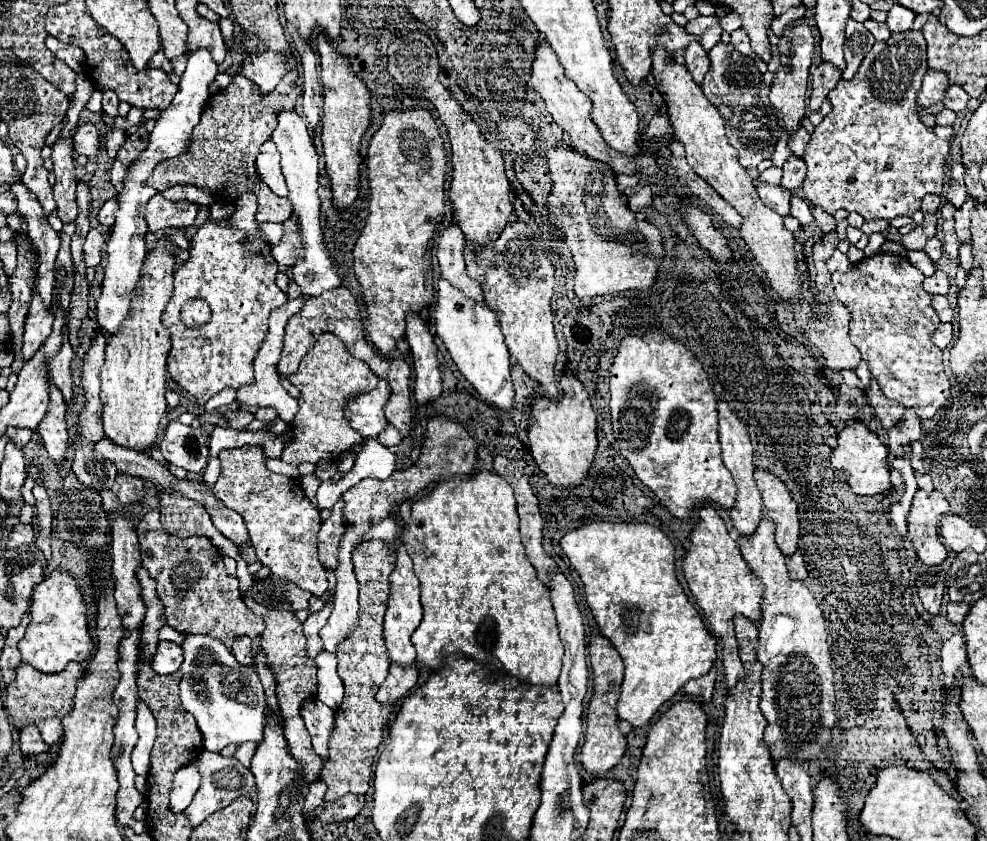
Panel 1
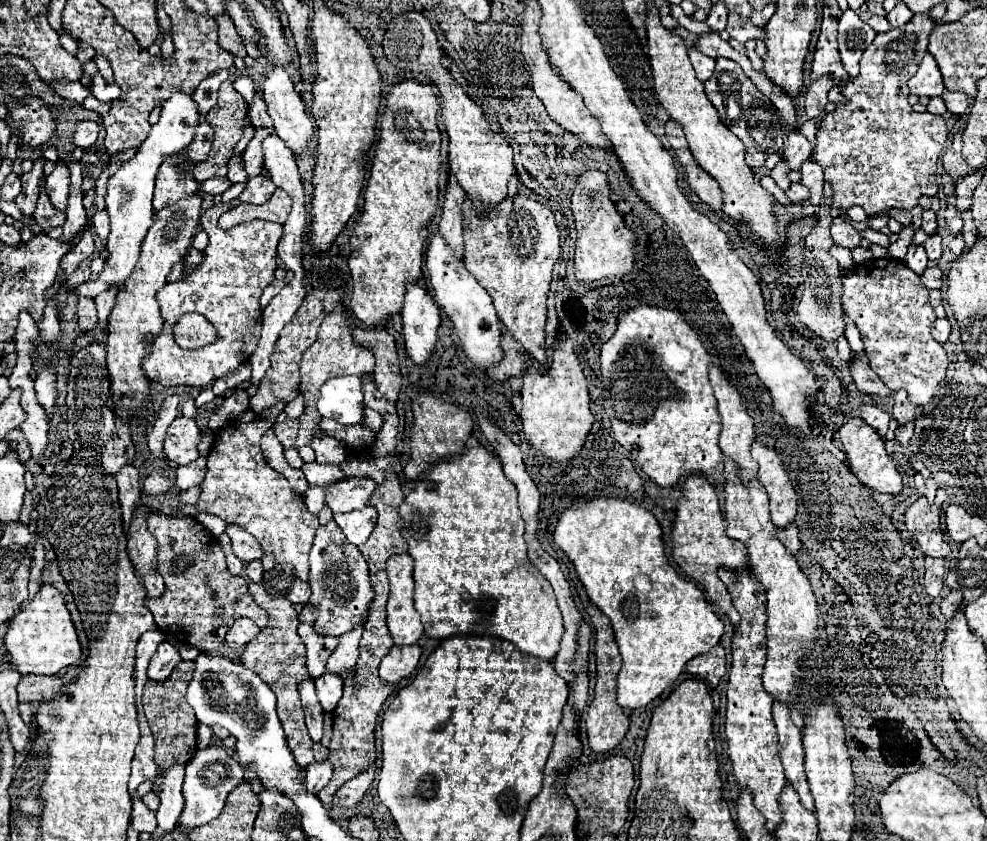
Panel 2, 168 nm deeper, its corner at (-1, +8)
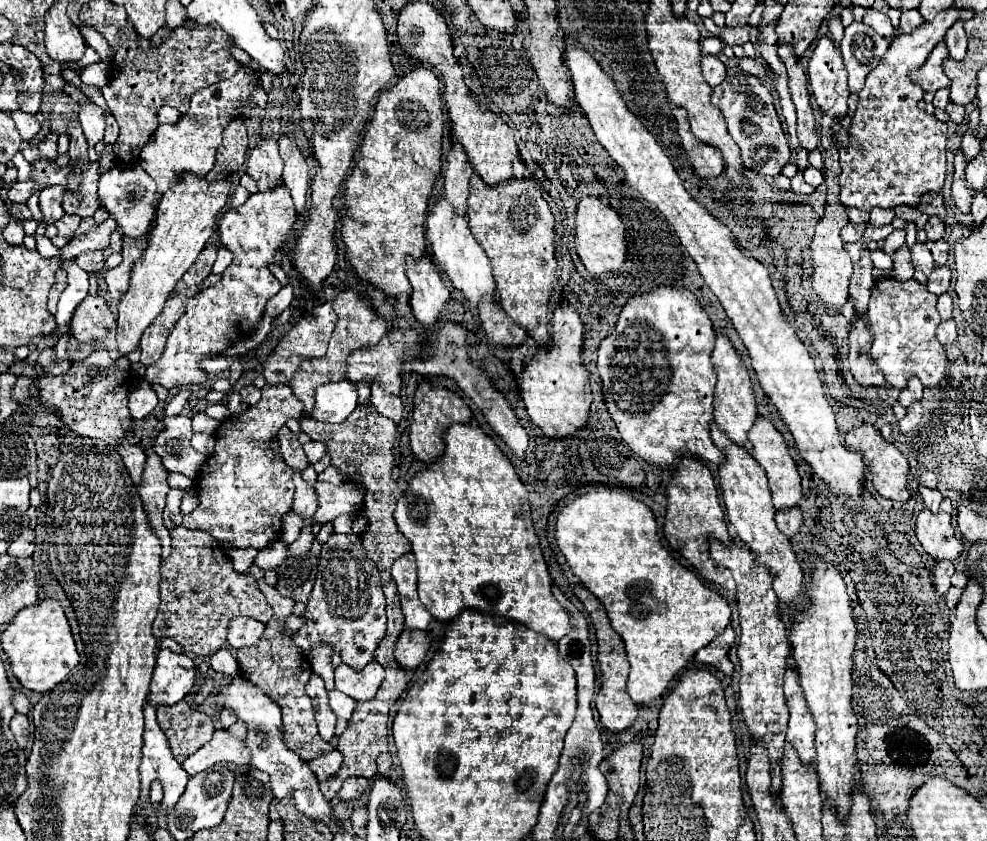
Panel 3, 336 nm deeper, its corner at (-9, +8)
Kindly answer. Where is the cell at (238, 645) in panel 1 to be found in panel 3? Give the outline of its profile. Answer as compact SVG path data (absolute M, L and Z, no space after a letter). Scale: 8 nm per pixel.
M234 617L228 623L228 643L234 649L254 645L264 633L264 625L252 617Z

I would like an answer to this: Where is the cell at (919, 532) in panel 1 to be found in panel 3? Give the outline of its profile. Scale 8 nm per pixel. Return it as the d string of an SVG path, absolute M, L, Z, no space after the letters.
M924 509L916 519L916 537L922 549L936 561L954 561L962 553L962 543L954 535L950 513L930 513Z

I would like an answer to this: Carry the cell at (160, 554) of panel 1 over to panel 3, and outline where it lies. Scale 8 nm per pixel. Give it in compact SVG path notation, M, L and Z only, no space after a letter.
M174 527L172 553L162 561L160 573L160 611L152 625L156 639L170 637L186 653L198 657L214 655L226 643L228 621L238 615L250 615L260 623L272 619L272 607L262 597L256 579L250 573L236 573L230 557L222 553L222 547L208 533L192 531L186 527Z

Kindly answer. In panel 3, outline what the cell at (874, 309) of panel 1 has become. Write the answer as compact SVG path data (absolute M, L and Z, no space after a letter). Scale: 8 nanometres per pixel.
M878 279L872 287L866 319L870 321L874 337L872 357L892 387L902 391L910 375L918 377L924 387L938 385L948 367L948 359L944 347L934 335L940 323L936 295L932 295L924 285L918 285L914 279L906 283L898 283L896 279Z

